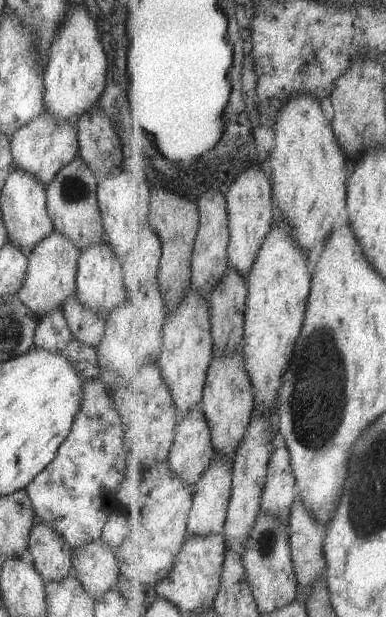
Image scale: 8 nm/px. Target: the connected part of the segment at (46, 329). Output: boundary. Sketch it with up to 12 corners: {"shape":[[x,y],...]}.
{"shape":[[61,310],[36,347],[65,353],[81,404],[24,488],[74,550],[99,539],[127,475],[124,428],[94,347]]}

